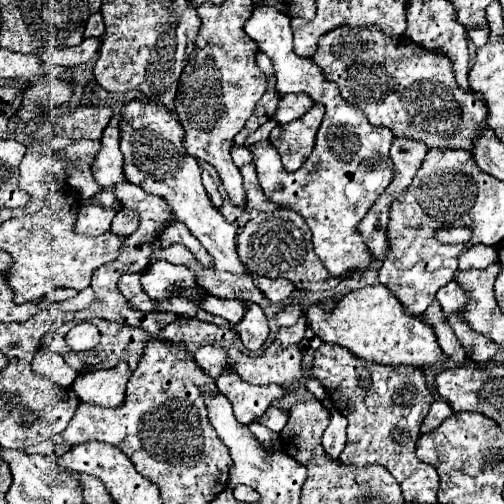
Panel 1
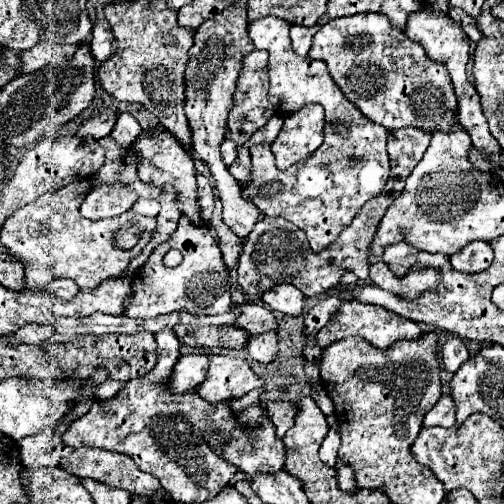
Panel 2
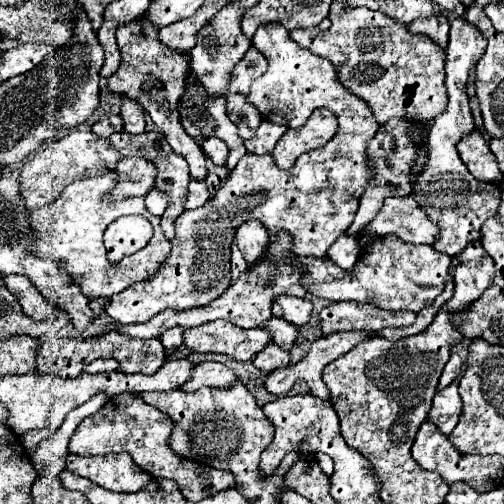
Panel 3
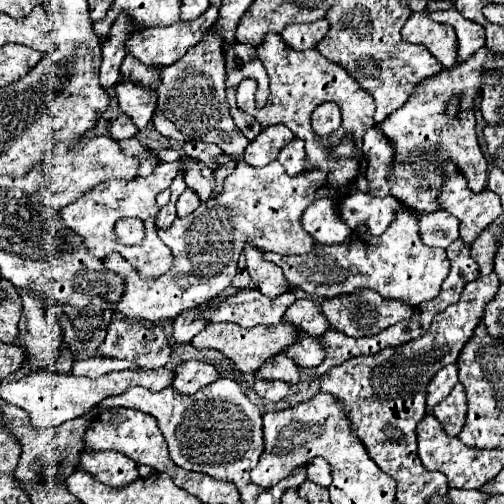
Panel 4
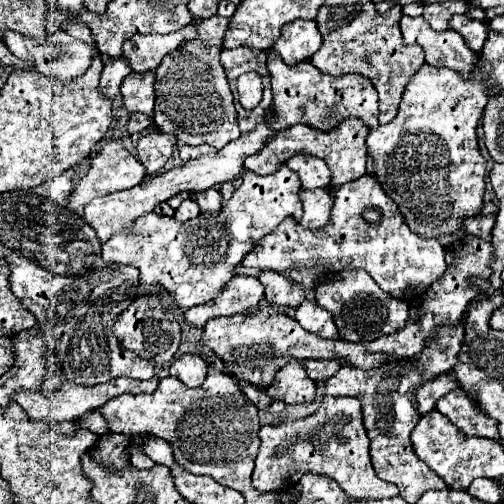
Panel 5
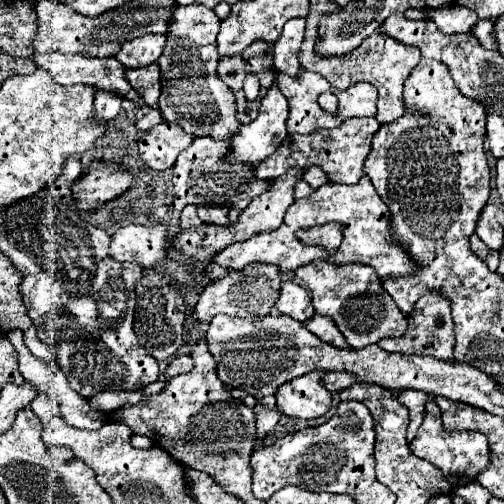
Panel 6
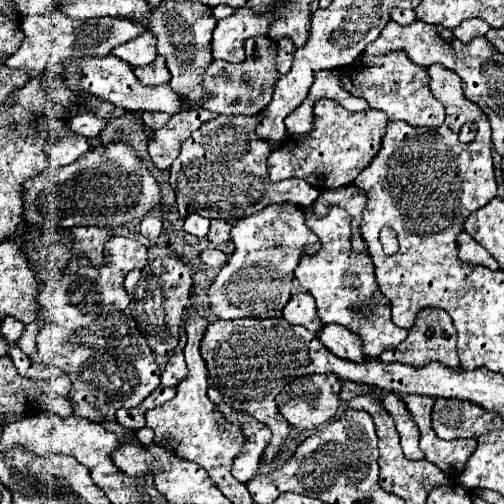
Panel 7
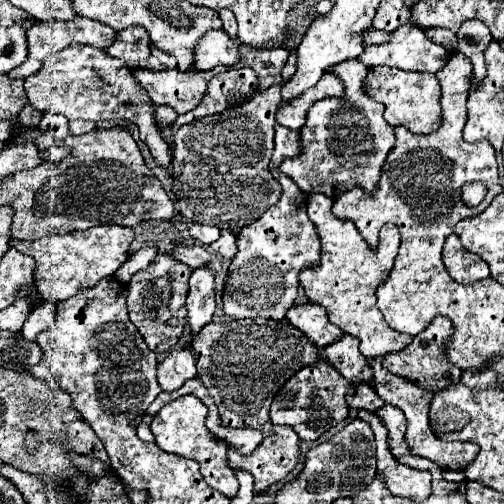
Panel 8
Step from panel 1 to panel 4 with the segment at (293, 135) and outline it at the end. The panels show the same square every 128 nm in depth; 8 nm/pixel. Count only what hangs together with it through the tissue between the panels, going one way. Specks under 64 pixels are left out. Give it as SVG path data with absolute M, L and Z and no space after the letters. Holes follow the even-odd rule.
M332 102L320 104L312 112L312 128L320 138L330 136L332 132L336 132L338 126L340 126L340 108L338 108L338 104L332 104ZM292 140L288 146L282 148L282 152L278 154L278 162L286 168L286 172L290 176L296 174L304 174L310 170L310 166L306 166L306 156L304 156L304 140Z

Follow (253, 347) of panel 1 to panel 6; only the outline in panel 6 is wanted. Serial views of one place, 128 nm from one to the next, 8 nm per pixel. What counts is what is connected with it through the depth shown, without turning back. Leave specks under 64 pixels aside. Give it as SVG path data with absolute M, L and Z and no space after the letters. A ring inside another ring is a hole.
M316 370L282 384L276 392L278 410L290 418L312 420L324 416L332 406L332 396L322 384L324 372Z

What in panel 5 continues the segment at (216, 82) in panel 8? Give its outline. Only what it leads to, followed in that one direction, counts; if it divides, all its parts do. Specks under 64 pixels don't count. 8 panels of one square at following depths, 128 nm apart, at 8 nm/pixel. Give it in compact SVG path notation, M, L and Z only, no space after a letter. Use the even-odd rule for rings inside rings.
M152 130L144 138L140 138L140 142L136 144L136 152L148 172L158 172L172 158L176 142L176 136Z

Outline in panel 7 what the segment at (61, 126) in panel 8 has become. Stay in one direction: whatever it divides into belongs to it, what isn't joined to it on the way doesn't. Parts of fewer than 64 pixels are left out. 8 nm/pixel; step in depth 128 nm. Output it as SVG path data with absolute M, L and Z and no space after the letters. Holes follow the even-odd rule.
M64 136L64 140L56 140L56 144L52 144L52 140L48 140L46 144L46 154L48 156L58 156L60 164L72 164L76 158L80 158L82 154L88 152L90 144L88 138L84 136Z

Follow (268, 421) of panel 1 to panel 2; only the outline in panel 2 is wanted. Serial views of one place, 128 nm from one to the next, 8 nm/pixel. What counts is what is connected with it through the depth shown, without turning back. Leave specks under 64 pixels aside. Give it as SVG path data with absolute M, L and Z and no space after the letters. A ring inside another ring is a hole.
M266 402L266 410L270 414L270 420L276 426L276 436L284 438L286 430L294 424L300 408L296 402Z

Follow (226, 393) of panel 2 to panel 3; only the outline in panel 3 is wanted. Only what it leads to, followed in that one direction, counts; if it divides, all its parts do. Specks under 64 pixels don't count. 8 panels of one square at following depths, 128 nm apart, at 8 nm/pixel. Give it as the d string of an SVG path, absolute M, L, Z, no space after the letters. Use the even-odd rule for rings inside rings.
M200 362L194 366L192 376L188 382L182 384L180 390L184 392L196 392L202 386L212 386L212 388L228 388L236 380L234 372L220 364L220 362Z

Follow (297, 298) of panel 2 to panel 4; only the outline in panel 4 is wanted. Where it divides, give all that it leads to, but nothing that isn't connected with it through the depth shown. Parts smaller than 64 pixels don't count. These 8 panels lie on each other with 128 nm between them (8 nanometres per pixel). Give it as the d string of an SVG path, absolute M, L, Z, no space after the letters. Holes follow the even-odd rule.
M298 298L284 314L284 322L294 324L298 330L304 330L306 334L320 338L326 330L330 330L330 324L326 316L316 308L316 304L310 298Z

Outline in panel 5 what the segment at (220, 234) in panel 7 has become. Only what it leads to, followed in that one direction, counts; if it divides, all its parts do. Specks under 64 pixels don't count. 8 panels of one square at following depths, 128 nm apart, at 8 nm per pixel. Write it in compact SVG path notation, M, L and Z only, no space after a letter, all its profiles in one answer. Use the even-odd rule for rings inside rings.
M216 188L194 192L192 200L198 204L200 212L218 212L222 208L222 196Z

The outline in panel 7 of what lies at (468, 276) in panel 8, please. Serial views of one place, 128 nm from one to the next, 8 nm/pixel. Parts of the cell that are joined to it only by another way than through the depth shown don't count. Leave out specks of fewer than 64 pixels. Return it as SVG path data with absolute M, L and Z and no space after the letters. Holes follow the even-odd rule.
M463 231L457 238L459 253L458 257L462 262L467 262L472 265L479 265L479 263L492 270L499 269L499 265L492 258L489 252L478 244L467 232Z

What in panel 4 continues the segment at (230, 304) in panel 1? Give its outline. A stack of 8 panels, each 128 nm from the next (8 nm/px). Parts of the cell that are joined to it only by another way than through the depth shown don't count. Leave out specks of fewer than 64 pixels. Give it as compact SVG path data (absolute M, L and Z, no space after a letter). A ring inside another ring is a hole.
M302 336L294 346L286 350L286 356L292 358L300 368L318 368L324 362L324 348L318 338Z

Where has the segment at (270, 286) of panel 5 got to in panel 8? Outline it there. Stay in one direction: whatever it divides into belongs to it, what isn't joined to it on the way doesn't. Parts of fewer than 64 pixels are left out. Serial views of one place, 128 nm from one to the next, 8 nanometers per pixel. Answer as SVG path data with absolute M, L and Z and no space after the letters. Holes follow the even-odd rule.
M308 302L308 304L292 306L286 318L290 320L290 324L300 328L318 348L324 348L326 344L334 344L340 336L344 336L344 332L340 332L340 328L336 328L328 320L328 314L318 304Z

